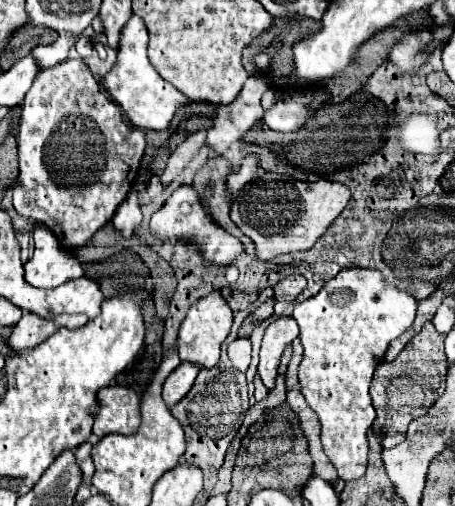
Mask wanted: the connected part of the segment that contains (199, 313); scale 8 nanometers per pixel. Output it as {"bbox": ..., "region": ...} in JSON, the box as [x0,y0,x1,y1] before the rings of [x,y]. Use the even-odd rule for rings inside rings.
{"bbox":[177,291,233,369],"region":[[[213,291],[207,297],[193,303],[187,317],[183,319],[183,323],[179,327],[179,335],[177,335],[177,351],[179,351],[181,361],[195,363],[195,365],[209,367],[209,369],[215,367],[219,363],[221,343],[227,339],[227,335],[231,331],[231,323],[233,323],[233,311],[229,309],[227,301],[221,297],[219,291]]]}

